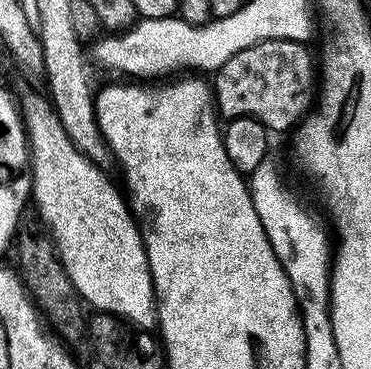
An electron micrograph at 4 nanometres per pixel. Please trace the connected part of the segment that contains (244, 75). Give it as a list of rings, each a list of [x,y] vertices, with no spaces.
[[[271,39],[231,55],[212,78],[213,97],[221,108],[220,116],[254,117],[264,123],[266,130],[288,134],[304,116],[309,91],[315,85],[315,57],[309,54],[309,47],[300,41]]]

